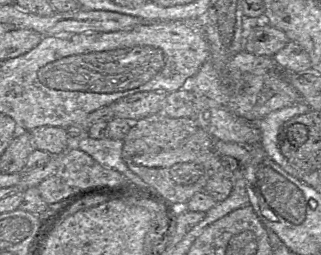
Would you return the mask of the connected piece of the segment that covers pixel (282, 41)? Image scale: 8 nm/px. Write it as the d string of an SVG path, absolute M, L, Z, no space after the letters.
M271 25L257 26L247 31L244 50L258 56L273 58L289 41L282 30Z

